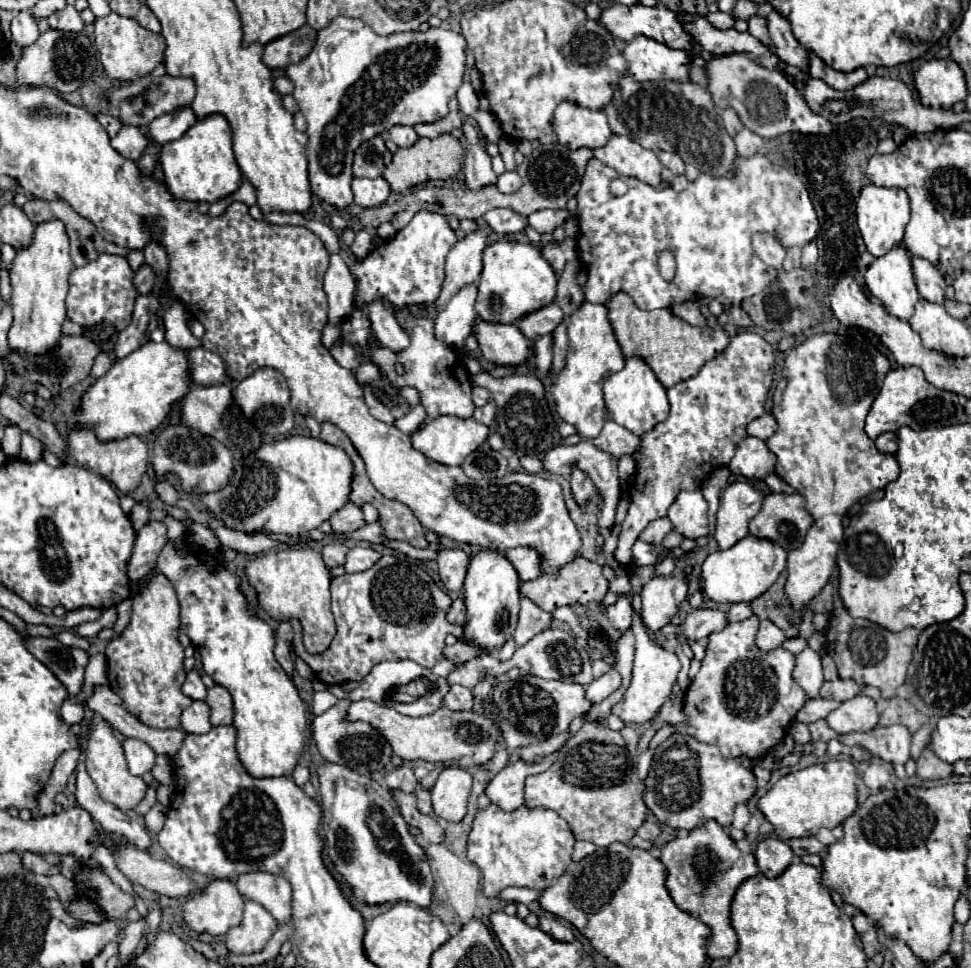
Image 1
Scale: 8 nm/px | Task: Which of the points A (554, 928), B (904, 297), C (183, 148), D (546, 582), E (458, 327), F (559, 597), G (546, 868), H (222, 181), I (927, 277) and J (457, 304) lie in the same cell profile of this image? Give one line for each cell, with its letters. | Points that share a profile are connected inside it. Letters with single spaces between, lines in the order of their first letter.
A
B
C H
D F
E J
G
I

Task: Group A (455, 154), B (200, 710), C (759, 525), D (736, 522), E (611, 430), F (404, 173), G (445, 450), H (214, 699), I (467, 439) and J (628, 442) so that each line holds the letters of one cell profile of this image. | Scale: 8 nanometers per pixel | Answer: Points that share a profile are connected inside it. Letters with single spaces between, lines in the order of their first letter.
A F
B
C
D
E J
G I
H

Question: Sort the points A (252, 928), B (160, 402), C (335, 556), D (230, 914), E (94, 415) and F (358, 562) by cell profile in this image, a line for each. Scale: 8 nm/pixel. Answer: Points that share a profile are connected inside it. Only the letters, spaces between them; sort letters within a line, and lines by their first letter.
A
B E
C
D
F

